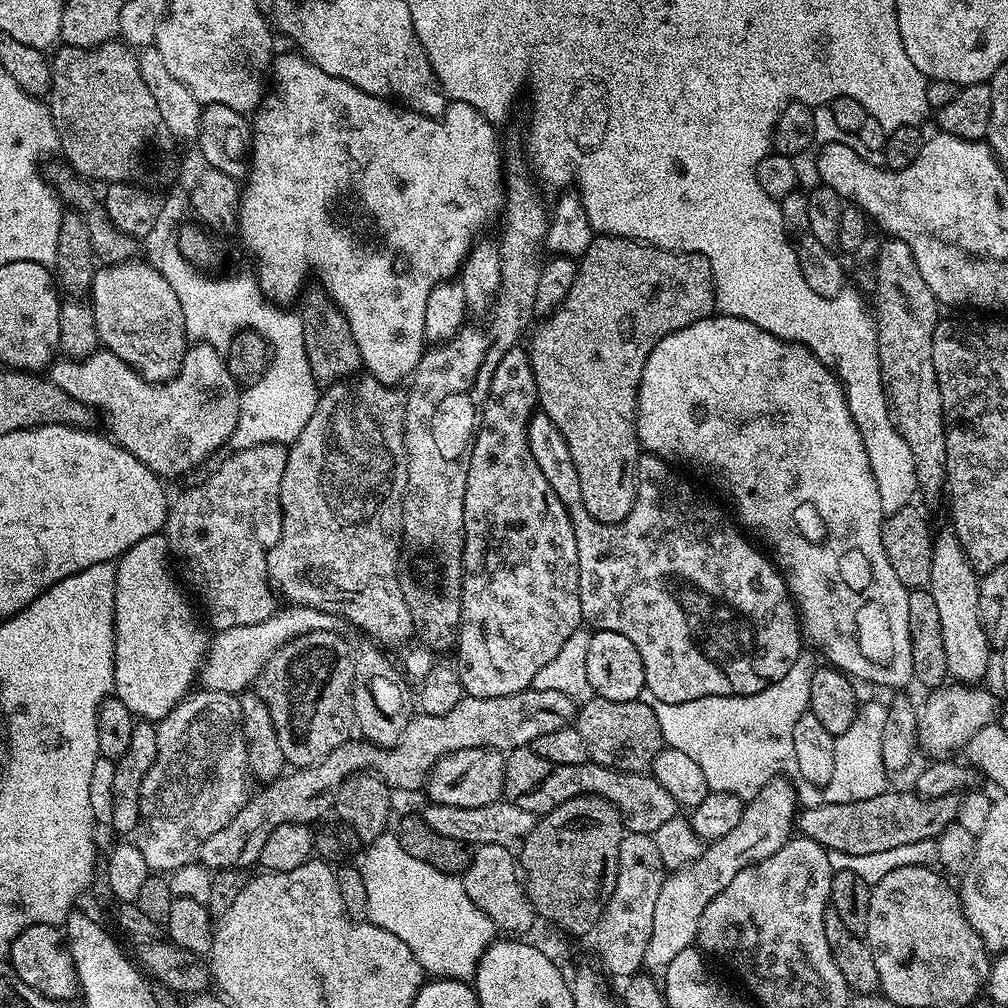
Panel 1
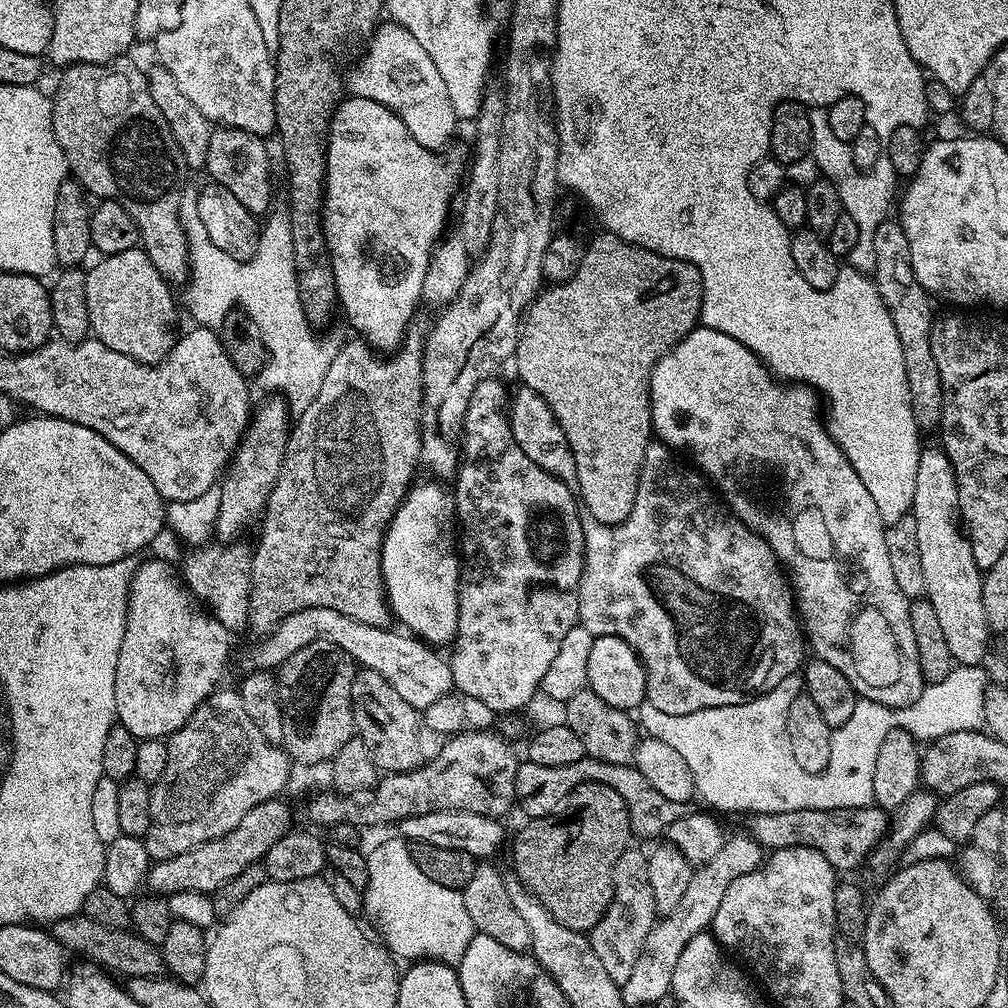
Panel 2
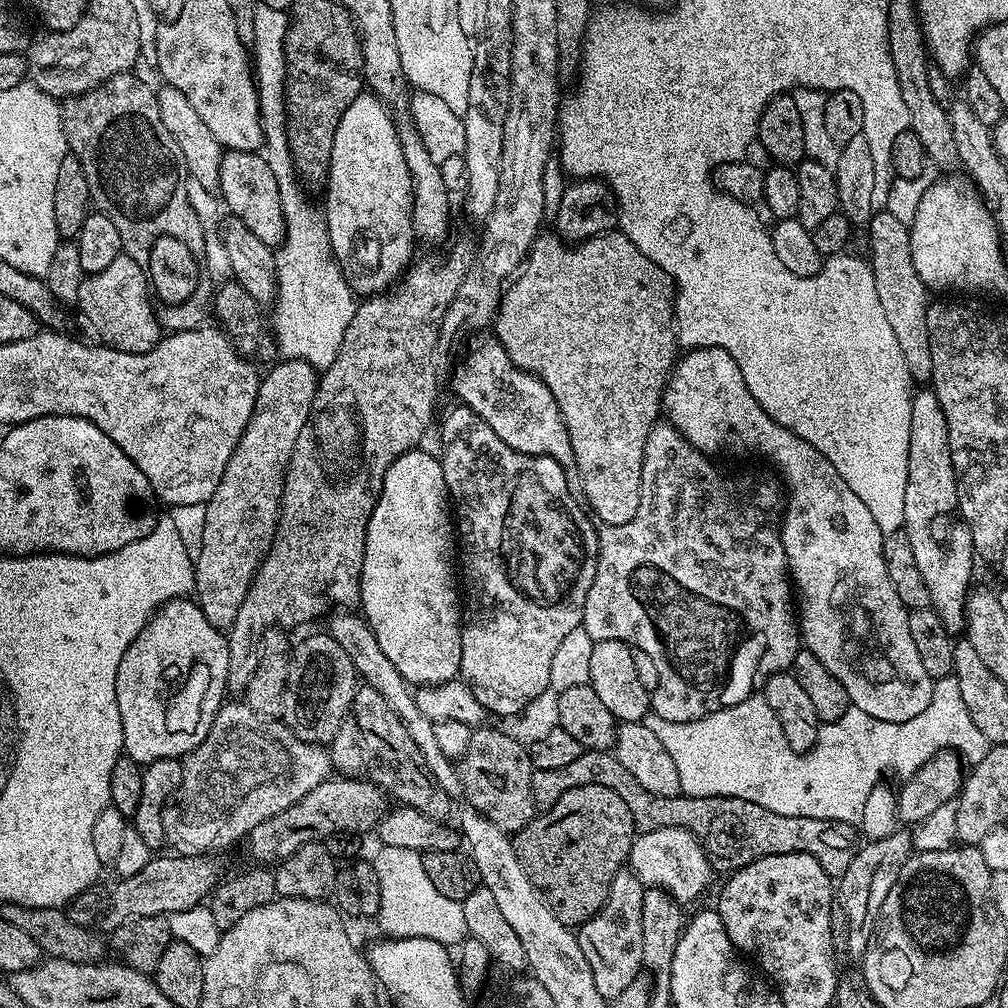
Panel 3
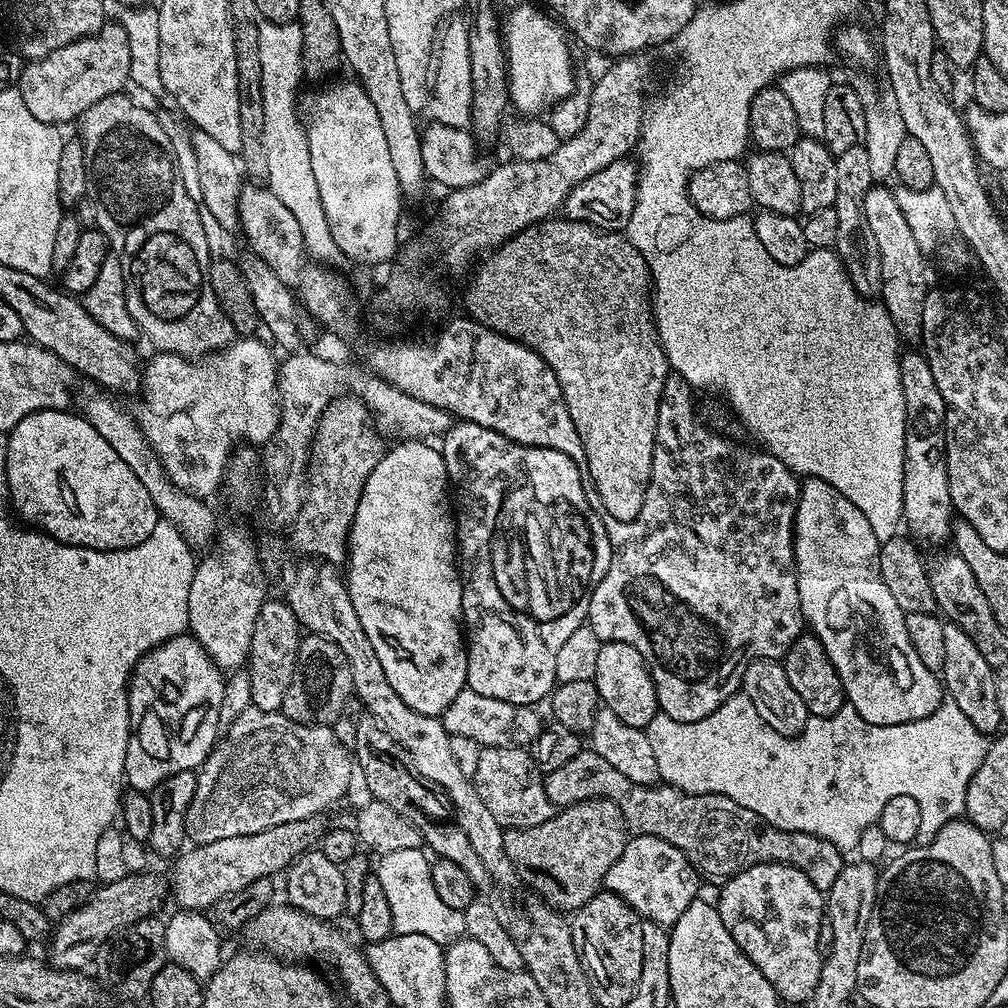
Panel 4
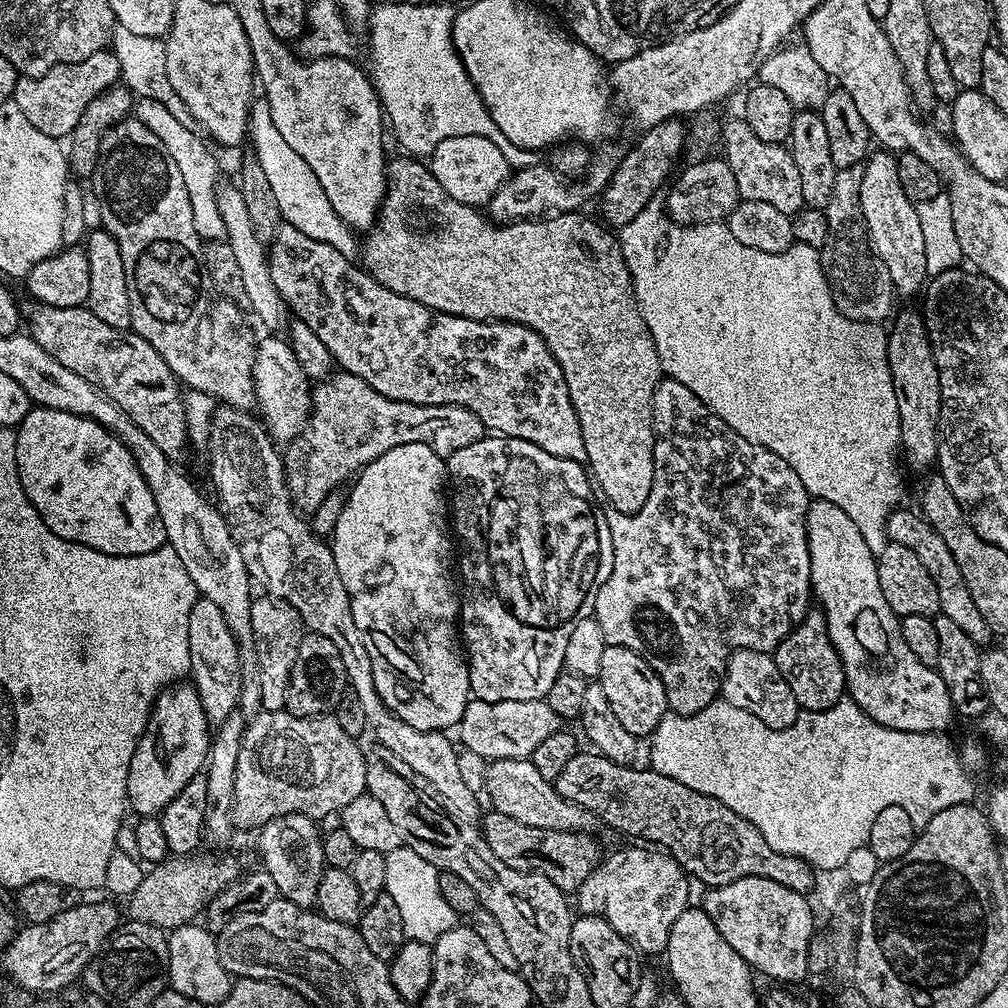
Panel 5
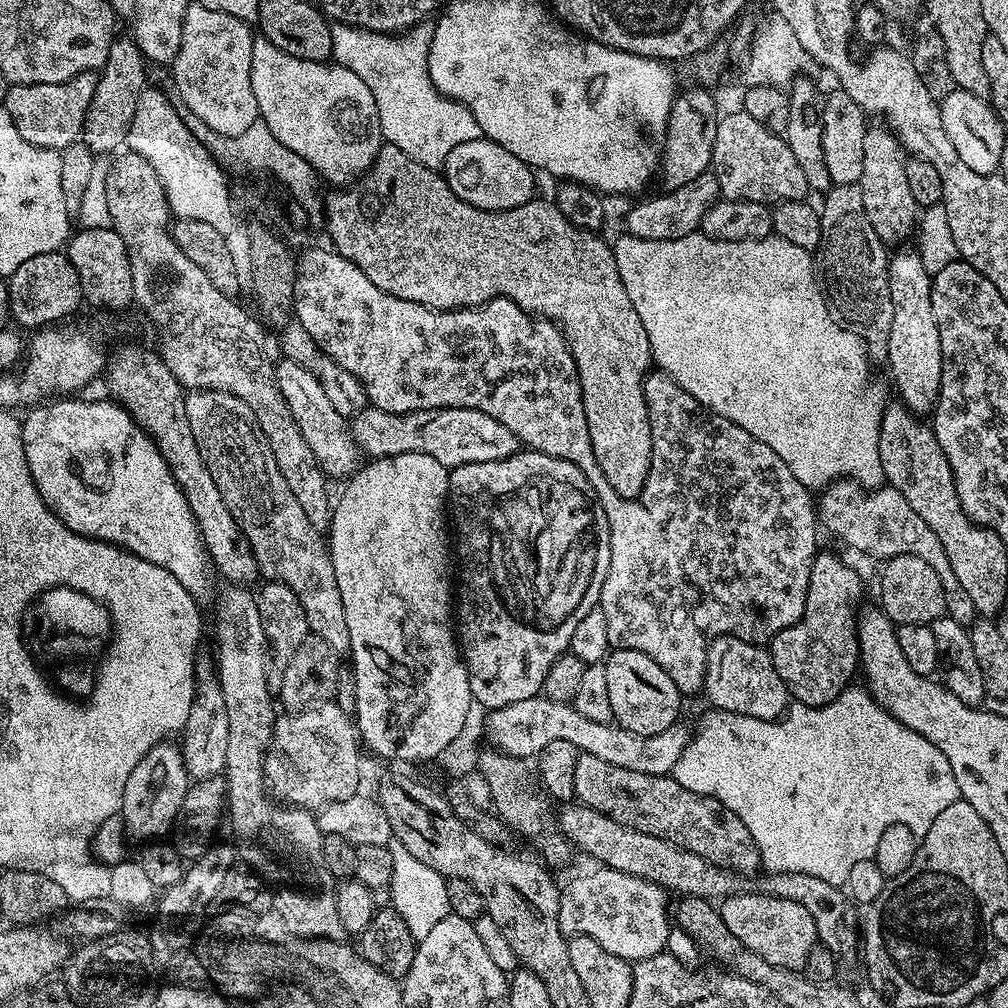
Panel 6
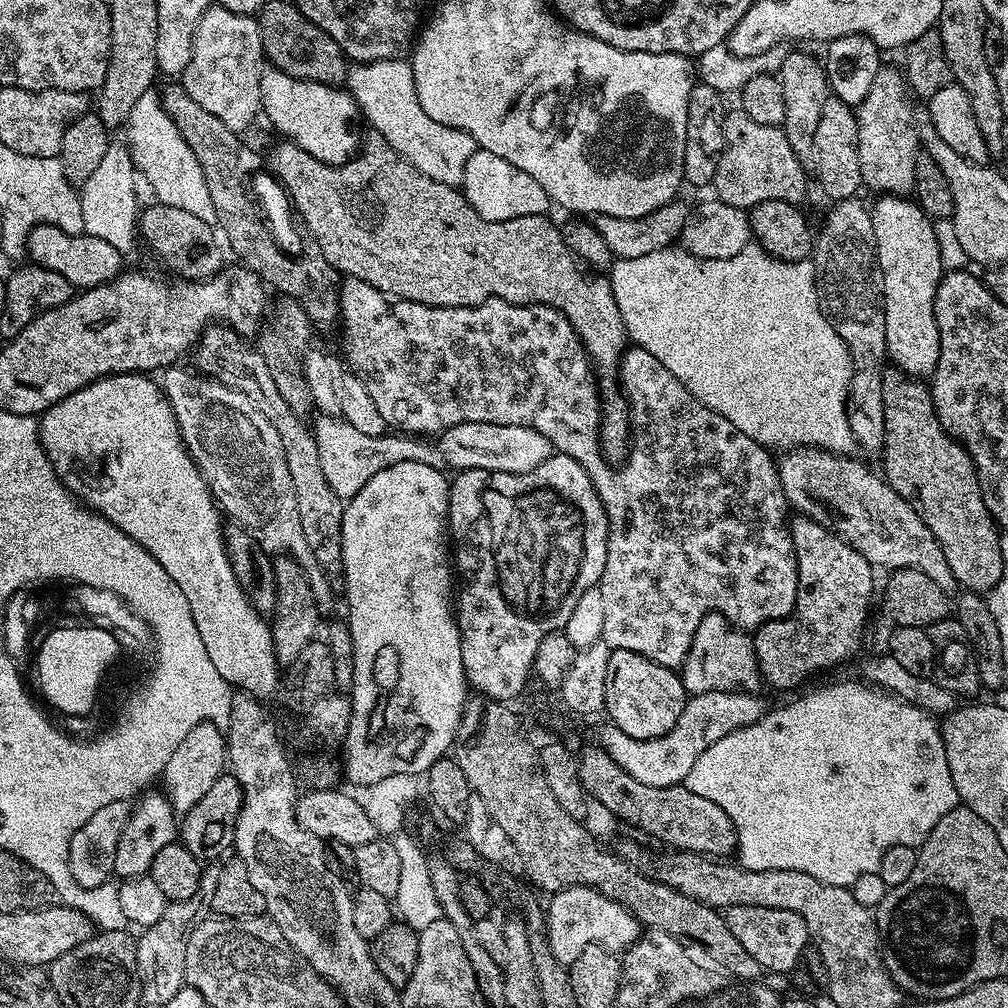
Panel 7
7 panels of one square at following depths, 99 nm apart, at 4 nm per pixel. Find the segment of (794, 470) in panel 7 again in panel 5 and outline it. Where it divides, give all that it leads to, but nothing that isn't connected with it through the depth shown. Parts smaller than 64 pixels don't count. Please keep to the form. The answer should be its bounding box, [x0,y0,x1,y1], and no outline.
[888,507,993,646]

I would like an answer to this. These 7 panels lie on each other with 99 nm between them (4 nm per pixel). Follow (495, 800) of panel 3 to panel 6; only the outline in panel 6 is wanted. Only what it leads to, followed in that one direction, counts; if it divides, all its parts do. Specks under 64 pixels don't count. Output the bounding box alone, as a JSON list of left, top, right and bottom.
[558,802,745,902]

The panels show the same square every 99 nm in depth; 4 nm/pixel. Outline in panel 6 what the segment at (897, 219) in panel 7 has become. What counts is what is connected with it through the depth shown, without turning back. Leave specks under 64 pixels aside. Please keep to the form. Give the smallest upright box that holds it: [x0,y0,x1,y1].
[886,251,942,414]

